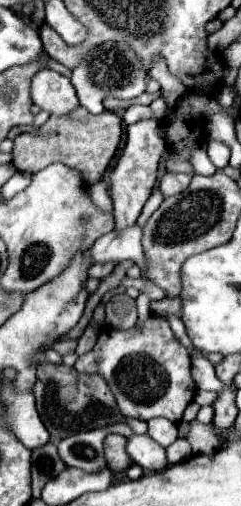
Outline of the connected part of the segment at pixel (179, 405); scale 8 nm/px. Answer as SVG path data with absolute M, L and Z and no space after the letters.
M150 315L142 327L102 327L94 347L78 357L74 369L80 373L100 373L108 381L120 413L144 421L150 417L166 417L178 423L196 391L196 383L190 375L190 355L174 337L168 321L158 315Z

